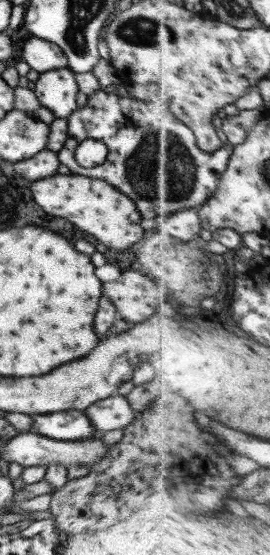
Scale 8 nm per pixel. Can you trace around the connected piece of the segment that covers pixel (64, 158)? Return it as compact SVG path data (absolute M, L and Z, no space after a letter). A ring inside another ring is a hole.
M99 89L86 97L85 105L73 111L67 121L67 137L63 142L63 147L57 151L57 159L61 165L69 169L69 173L85 175L85 177L97 177L113 185L117 191L127 195L135 205L137 211L141 213L143 219L153 219L163 215L165 217L173 215L175 212L189 208L199 208L217 191L219 180L228 168L231 156L234 152L234 145L226 141L214 152L203 151L197 145L195 133L183 123L169 104L159 105L157 102L149 102L141 95L132 92L129 97L121 97L112 93L105 93ZM84 139L94 139L107 146L107 155L101 165L95 165L91 169L79 167L73 159L74 149Z

